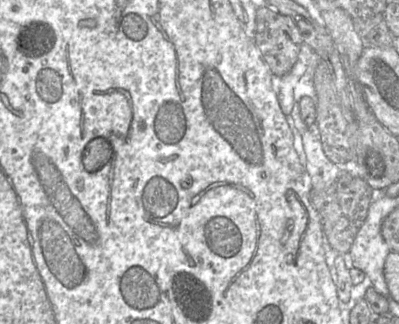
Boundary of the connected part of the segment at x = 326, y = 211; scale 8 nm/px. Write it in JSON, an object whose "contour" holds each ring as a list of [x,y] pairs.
{"contour":[[[342,173],[339,178],[327,189],[309,192],[309,200],[313,208],[318,212],[324,235],[338,254],[349,253],[352,243],[363,225],[369,206],[376,197],[375,191],[359,176]]]}

